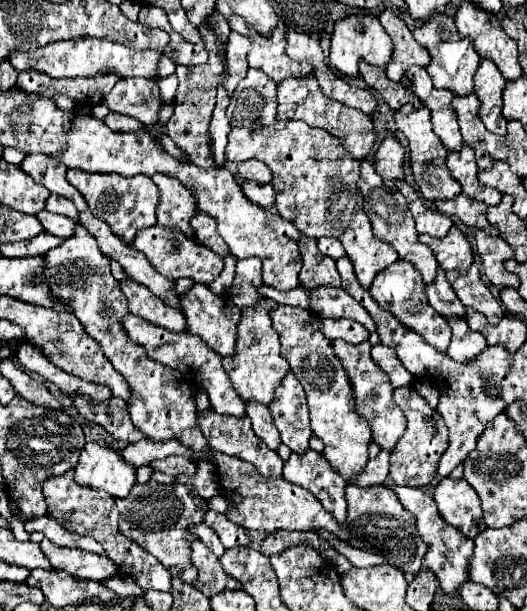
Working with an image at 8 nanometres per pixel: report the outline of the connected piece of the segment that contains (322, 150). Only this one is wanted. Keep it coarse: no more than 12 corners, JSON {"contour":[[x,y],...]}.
{"contour":[[302,121],[232,129],[226,159],[272,171],[276,211],[336,237],[356,277],[398,261],[376,239],[360,159]]}

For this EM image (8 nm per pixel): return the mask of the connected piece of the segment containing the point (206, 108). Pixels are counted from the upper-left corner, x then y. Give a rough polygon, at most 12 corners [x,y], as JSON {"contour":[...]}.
{"contour":[[224,17],[200,27],[208,61],[176,65],[178,89],[168,137],[190,161],[212,169],[210,117],[222,75],[216,35]]}

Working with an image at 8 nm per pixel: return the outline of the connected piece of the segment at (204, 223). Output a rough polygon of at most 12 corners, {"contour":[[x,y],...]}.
{"contour":[[198,211],[190,223],[196,241],[214,249],[220,257],[228,255],[226,243],[216,233],[212,217]]}

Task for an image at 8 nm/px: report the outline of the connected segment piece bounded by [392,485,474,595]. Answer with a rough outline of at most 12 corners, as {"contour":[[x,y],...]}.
{"contour":[[392,487],[428,543],[422,567],[440,589],[468,581],[474,541],[442,521],[422,489]]}

